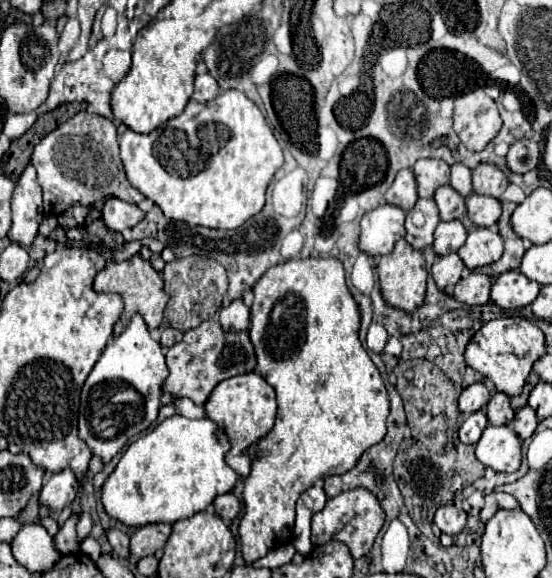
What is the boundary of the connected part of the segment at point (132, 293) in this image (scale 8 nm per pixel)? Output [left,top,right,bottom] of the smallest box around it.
[93,254,169,336]

